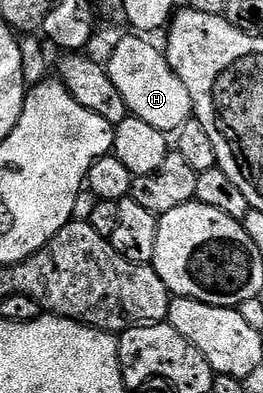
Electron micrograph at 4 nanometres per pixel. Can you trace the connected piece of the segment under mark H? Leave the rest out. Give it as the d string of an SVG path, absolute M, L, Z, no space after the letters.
M140 35L131 36L122 38L106 60L110 83L117 88L131 116L142 119L142 123L150 123L150 127L166 135L175 134L193 116L190 91L186 91L182 79L178 79L168 65L167 56L148 42L151 40Z

